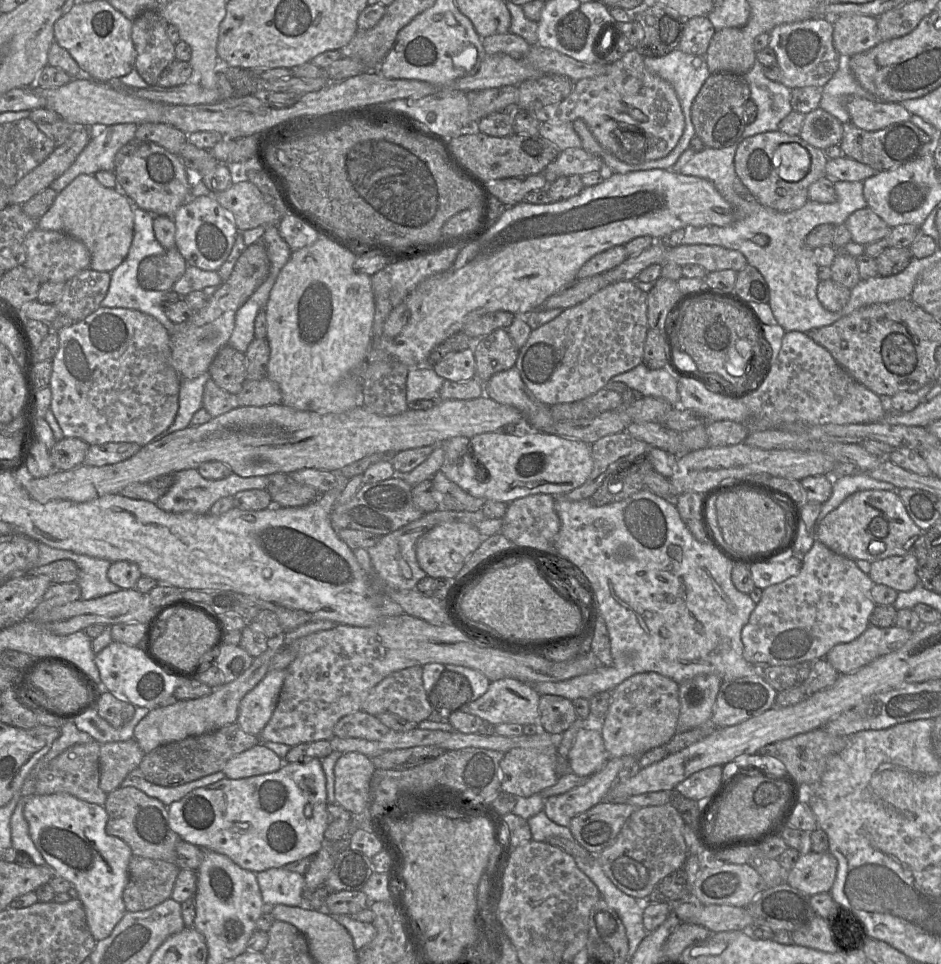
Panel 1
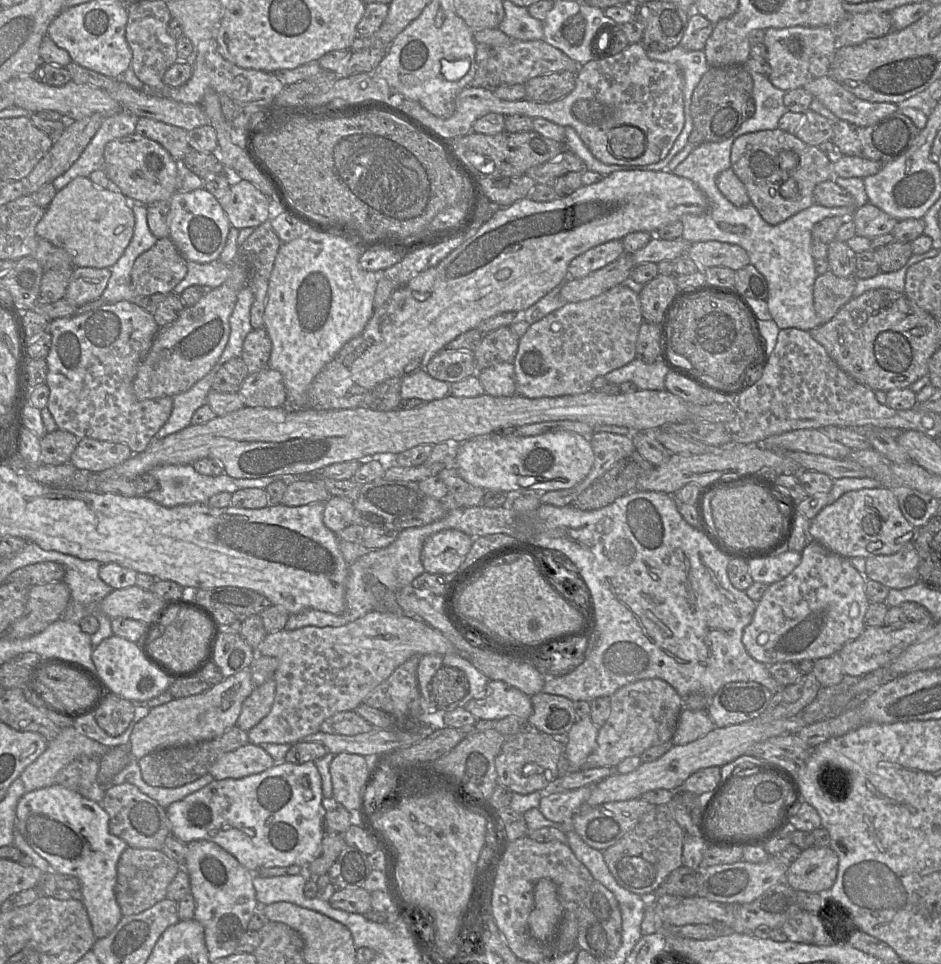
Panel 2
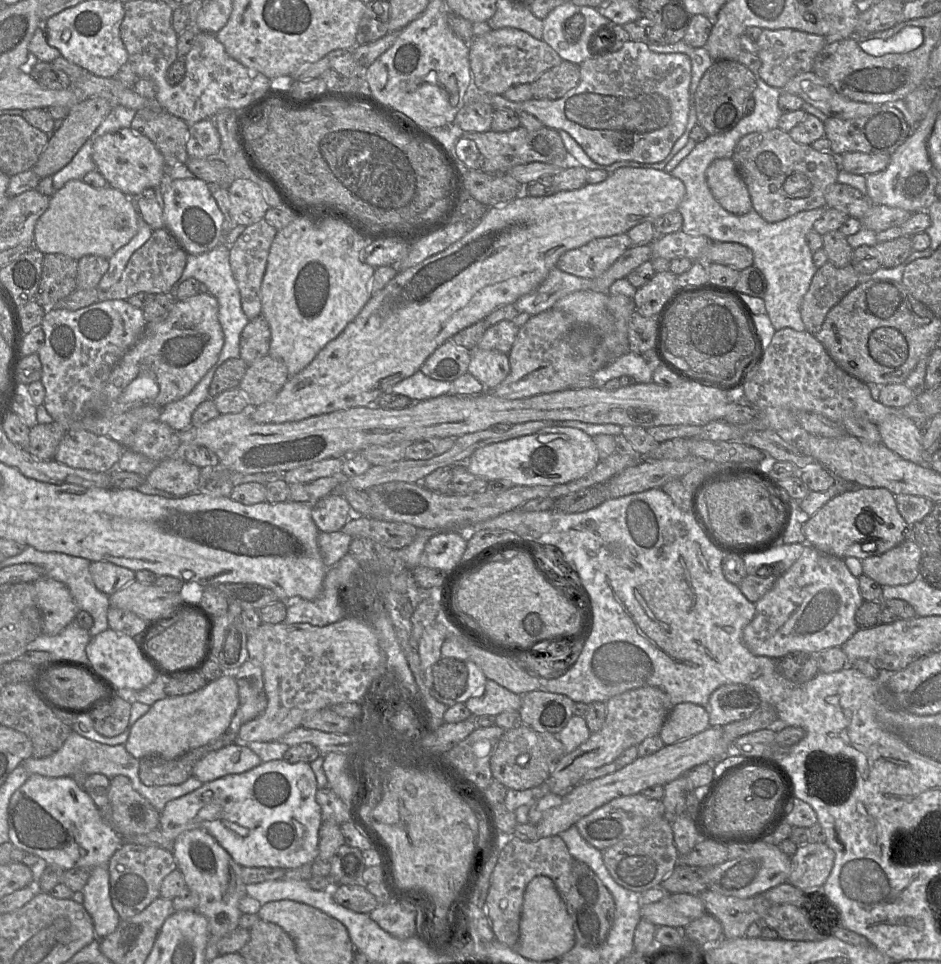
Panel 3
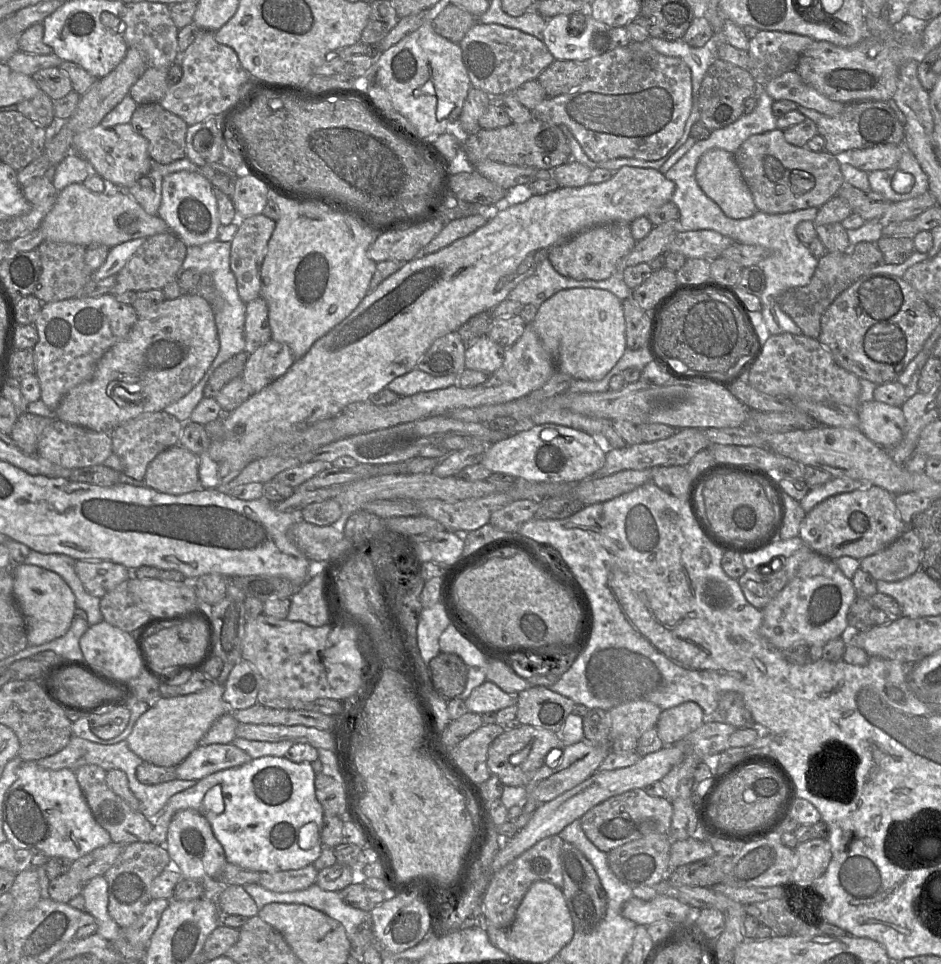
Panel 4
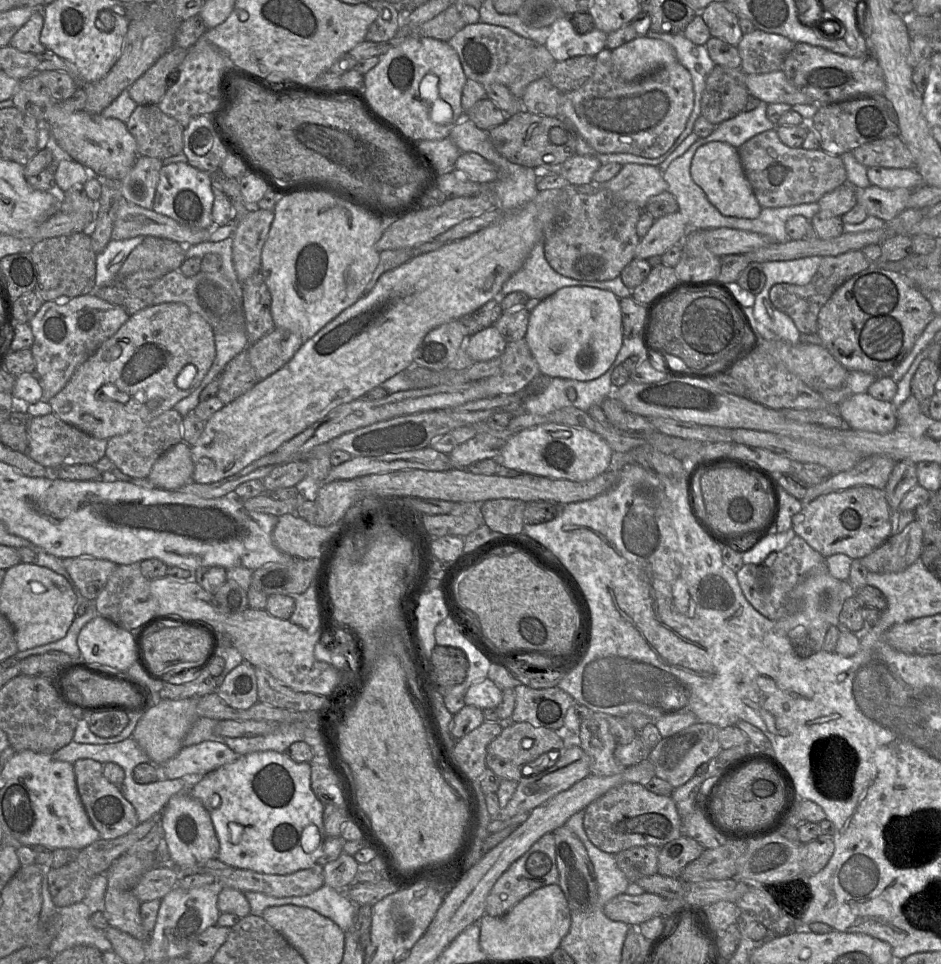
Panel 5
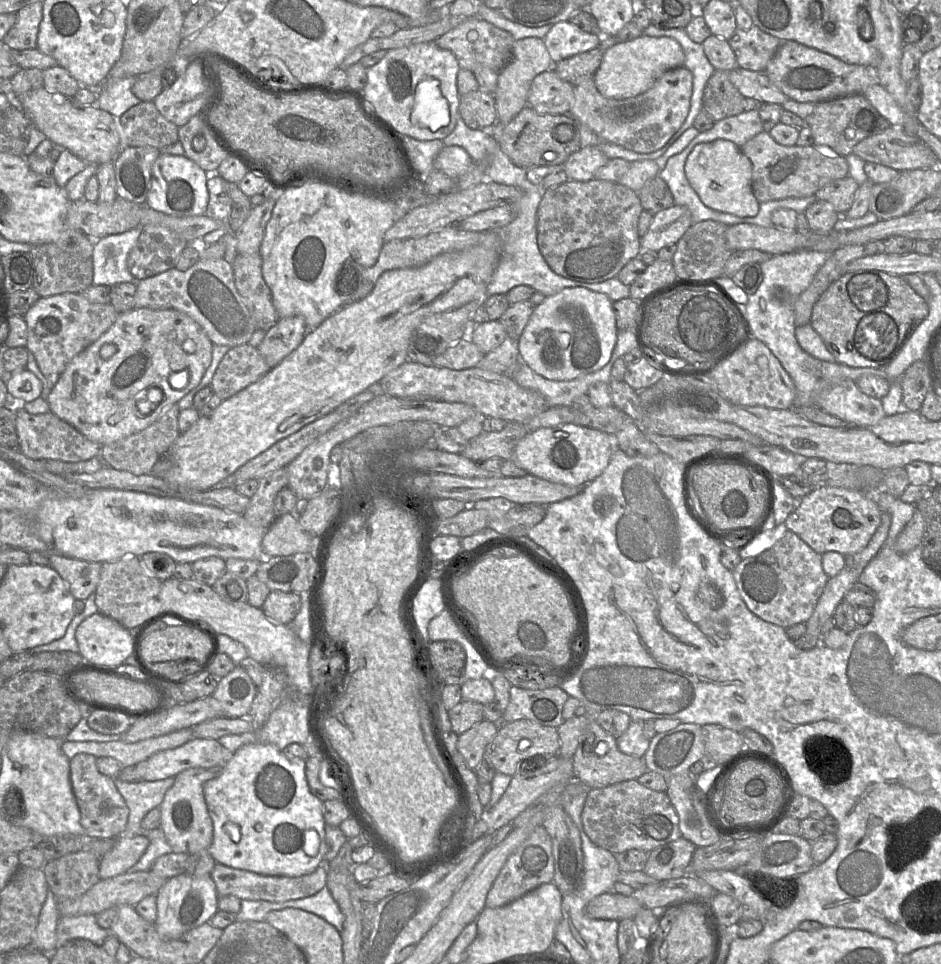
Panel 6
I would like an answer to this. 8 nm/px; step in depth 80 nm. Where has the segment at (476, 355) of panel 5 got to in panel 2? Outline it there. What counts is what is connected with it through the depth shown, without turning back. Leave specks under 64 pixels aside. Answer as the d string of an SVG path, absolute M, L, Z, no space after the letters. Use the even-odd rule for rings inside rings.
M499 363L477 372L485 394L494 397L516 395L516 378L513 363Z

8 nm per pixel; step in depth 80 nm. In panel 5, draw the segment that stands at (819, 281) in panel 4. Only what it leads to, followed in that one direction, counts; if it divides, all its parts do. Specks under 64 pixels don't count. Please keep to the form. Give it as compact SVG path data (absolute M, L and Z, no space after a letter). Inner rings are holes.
M852 250L836 256L822 257L822 261L812 277L804 286L794 284L777 284L770 292L773 304L778 310L789 316L797 329L803 334L816 334L818 330L818 314L833 293L855 274L871 266L861 250Z

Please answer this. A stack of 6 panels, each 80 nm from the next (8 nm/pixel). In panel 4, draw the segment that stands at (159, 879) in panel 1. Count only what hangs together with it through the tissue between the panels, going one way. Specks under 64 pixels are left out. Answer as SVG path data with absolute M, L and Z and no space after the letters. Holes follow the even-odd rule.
M134 842L127 844L113 865L103 875L108 882L108 912L113 920L126 928L134 924L151 899L153 880L166 868L173 866L165 844Z

